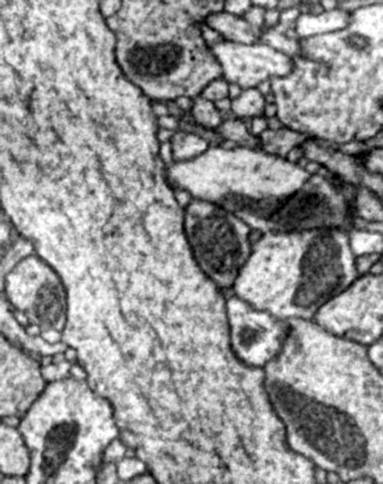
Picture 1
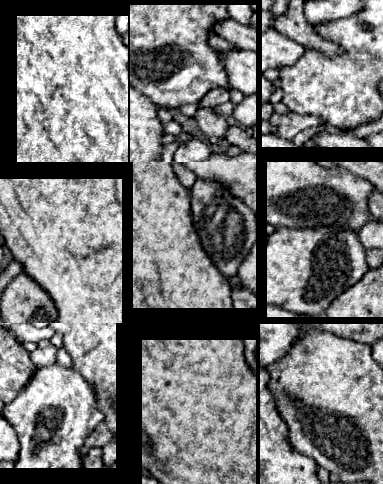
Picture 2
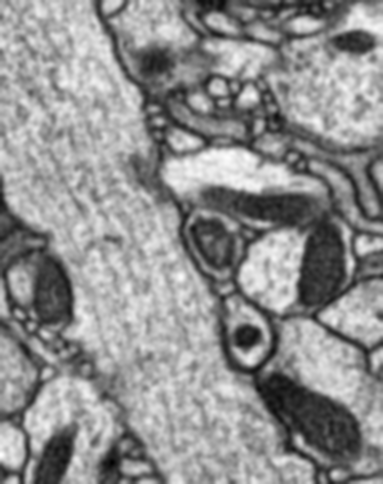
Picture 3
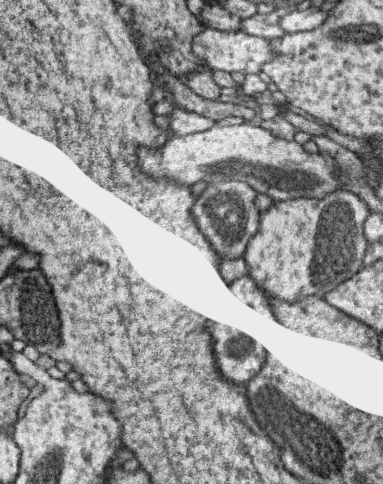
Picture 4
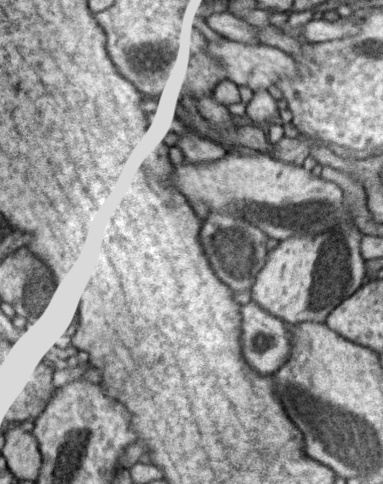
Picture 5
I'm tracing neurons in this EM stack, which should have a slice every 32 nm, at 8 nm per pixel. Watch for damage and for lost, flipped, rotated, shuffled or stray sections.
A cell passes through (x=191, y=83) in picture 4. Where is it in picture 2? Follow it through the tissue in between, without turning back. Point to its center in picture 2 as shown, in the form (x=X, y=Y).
(x=213, y=125)

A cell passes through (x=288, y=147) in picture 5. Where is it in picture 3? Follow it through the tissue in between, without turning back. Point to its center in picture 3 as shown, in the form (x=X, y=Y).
(x=272, y=144)

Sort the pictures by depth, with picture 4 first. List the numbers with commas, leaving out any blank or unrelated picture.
4, 3, 5, 1, 2

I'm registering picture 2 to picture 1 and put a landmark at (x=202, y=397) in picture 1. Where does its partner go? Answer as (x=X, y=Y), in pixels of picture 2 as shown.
(x=216, y=414)

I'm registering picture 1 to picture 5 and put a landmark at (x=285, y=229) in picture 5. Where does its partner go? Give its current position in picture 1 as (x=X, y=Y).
(x=267, y=221)

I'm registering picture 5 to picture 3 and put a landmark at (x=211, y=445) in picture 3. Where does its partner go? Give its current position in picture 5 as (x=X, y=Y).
(x=221, y=450)

